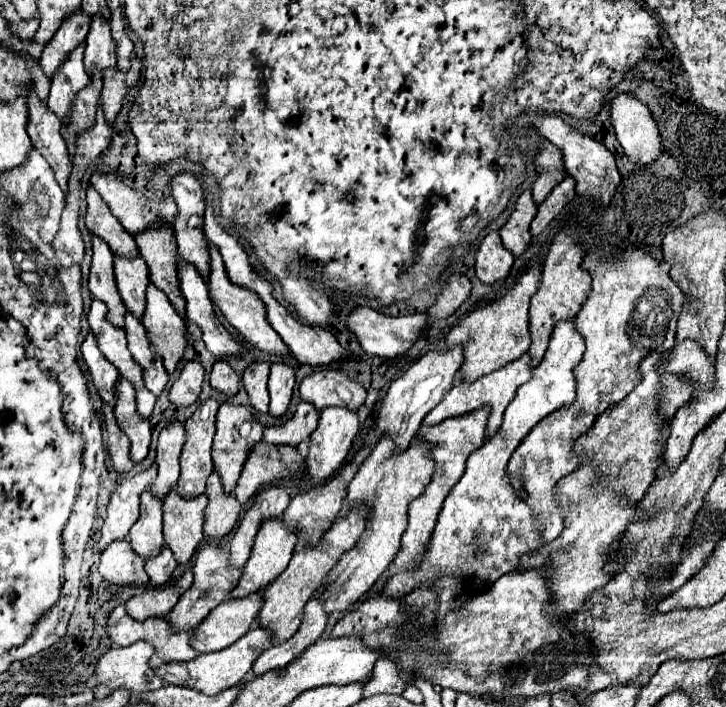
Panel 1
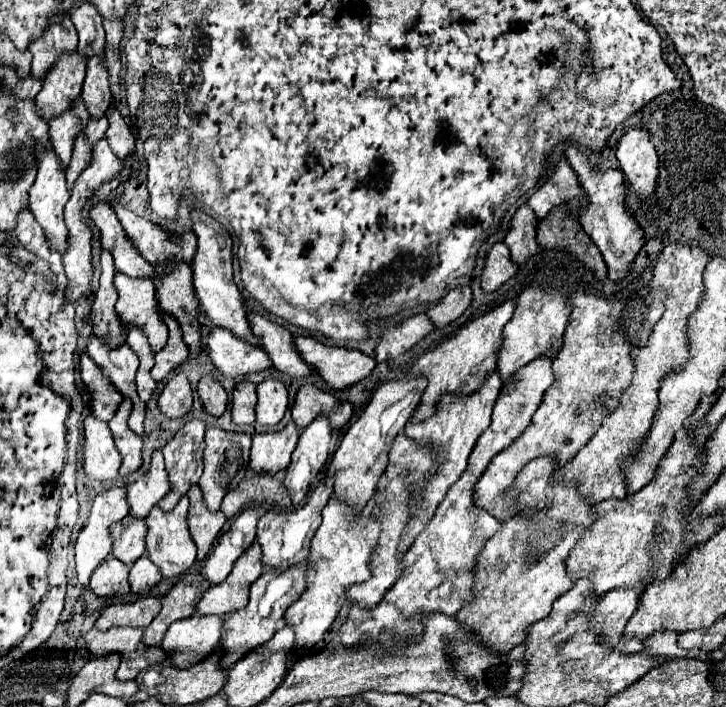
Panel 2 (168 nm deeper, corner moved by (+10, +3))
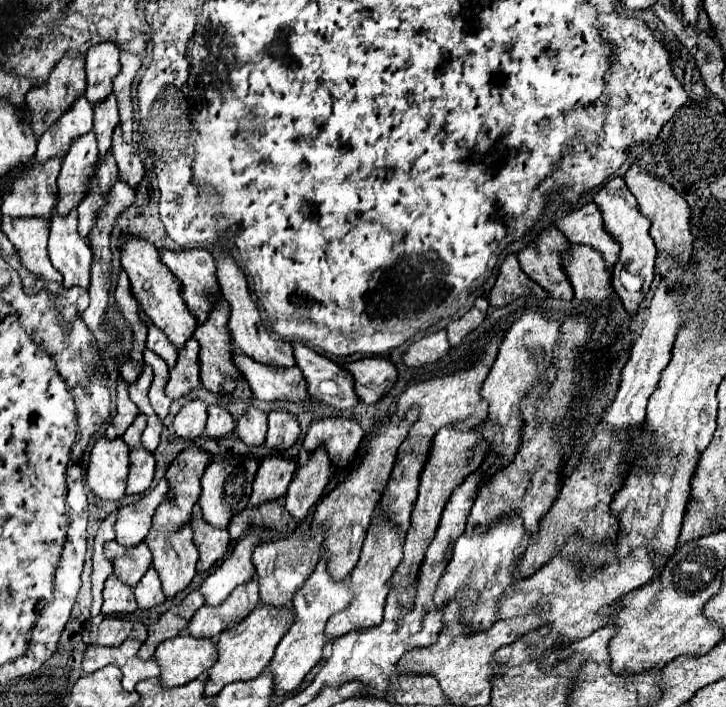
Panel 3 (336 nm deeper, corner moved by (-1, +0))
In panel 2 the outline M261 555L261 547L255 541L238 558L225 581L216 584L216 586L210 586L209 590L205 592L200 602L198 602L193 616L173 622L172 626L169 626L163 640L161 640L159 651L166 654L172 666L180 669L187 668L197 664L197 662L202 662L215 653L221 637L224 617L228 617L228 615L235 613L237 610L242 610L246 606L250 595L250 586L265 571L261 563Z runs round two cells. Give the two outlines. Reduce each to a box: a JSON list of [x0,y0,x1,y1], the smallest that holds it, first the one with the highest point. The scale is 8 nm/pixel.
[[195,541,265,617],[159,616,224,668]]

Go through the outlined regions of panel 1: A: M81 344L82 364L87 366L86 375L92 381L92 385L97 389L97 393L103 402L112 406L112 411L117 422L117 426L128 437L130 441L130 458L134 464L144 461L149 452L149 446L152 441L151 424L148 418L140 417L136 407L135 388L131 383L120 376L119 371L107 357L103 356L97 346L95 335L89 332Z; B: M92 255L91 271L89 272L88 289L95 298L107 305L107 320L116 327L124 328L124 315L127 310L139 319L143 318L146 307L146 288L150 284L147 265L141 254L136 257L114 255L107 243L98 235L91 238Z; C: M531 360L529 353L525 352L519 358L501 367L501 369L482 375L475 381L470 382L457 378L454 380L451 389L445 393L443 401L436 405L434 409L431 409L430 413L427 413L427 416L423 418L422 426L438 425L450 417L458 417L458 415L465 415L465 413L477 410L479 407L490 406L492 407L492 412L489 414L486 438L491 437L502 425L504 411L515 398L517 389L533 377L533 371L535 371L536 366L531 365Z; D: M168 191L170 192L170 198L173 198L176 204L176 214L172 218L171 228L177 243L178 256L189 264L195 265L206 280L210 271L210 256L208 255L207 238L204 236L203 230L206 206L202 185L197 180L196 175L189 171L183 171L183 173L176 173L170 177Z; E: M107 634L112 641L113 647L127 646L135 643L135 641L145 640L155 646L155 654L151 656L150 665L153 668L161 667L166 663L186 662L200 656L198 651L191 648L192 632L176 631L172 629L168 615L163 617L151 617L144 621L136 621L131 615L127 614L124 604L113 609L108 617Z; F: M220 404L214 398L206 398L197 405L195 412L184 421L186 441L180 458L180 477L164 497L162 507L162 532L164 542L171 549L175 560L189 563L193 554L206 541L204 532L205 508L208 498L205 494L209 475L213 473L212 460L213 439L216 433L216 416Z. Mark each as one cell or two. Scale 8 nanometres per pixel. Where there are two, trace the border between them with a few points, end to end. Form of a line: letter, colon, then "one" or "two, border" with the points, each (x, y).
A: two, border (119, 375), (114, 386), (115, 399), (113, 406)
B: two, border (114, 255), (112, 266), (113, 280), (122, 303), (127, 309)
C: one
D: one
E: one
F: two, border (176, 486), (176, 490), (182, 496), (191, 497), (204, 494)

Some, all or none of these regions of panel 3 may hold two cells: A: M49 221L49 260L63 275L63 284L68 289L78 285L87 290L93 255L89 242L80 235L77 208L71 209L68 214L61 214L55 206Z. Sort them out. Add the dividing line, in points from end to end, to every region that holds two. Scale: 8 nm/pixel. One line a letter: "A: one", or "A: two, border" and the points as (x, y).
A: one

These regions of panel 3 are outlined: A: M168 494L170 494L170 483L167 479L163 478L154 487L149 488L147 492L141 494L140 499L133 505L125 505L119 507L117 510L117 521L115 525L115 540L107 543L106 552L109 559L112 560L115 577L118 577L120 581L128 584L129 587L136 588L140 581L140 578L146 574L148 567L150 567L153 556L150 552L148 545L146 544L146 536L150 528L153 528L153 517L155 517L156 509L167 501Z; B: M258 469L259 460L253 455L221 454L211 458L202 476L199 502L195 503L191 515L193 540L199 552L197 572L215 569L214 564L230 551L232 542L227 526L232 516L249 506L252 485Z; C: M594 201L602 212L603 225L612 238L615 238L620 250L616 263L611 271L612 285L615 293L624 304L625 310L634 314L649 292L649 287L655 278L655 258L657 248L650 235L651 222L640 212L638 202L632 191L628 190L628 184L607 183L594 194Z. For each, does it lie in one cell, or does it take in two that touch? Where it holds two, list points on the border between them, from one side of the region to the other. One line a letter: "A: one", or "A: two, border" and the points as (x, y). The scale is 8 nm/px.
A: two, border (114, 540), (125, 546), (132, 546), (141, 540), (144, 541)
B: two, border (199, 502), (203, 518), (207, 522), (226, 528)
C: one

